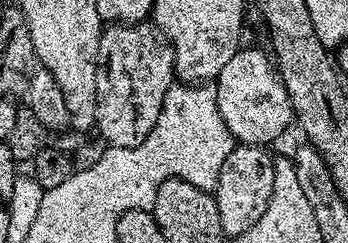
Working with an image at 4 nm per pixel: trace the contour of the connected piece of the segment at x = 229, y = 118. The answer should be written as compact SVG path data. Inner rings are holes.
M248 45L241 46L214 80L218 113L222 113L226 129L240 145L272 145L272 142L294 123L292 102L286 93L286 85L280 80L280 72L273 56L267 50L264 51Z

